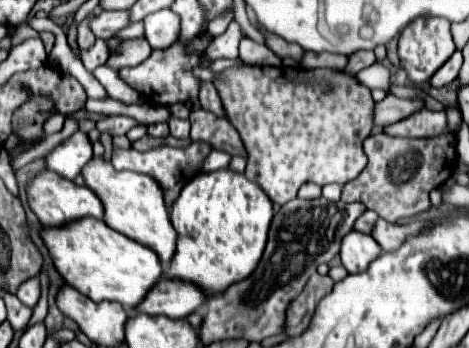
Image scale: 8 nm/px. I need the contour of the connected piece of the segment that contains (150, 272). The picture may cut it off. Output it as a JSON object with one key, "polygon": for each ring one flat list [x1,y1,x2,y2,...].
{"polygon":[[83,217,83,221,71,221,71,225,61,225,59,229,41,227,39,235,41,235,45,247,49,249,55,269,61,273,65,283,75,287,79,293,87,295,93,301,117,301,123,307,133,309,135,305,139,305,139,301,143,301,147,289,151,289,151,285,155,285,155,281,161,279,161,271,163,271,161,261,153,251,149,251,147,247,139,245,137,241,133,241,117,231,113,231,111,227,107,227,103,221,99,221,95,217]]}

